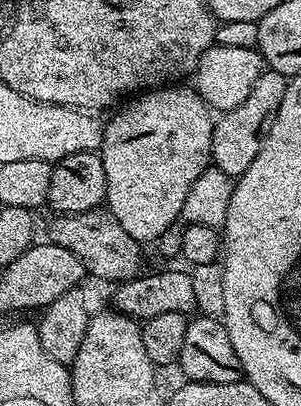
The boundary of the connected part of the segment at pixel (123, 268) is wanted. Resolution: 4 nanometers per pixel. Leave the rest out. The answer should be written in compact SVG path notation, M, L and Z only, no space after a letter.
M105 208L85 210L82 214L67 214L53 219L54 234L52 241L60 248L68 248L84 264L87 275L92 279L103 278L109 284L121 284L143 273L143 247L128 232L124 232L120 220L112 216Z

